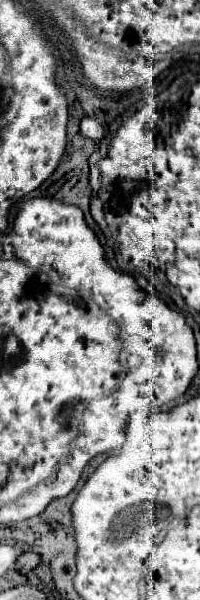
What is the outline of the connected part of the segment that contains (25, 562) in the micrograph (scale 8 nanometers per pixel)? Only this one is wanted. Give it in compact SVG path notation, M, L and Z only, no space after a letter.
M21 553L19 559L17 559L17 571L21 575L27 575L27 573L31 573L39 565L39 561L41 559L39 559L37 553Z

